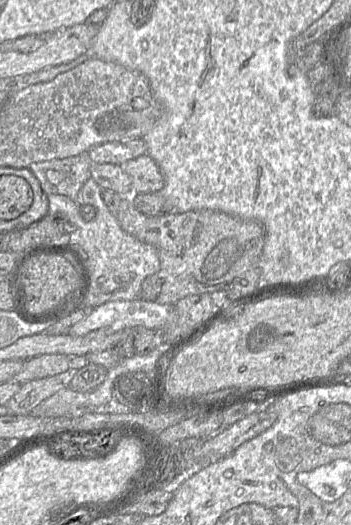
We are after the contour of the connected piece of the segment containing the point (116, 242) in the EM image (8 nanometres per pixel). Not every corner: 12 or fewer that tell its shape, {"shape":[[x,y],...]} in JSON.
{"shape":[[48,195],[73,226],[89,286],[76,311],[140,297],[157,249],[110,211],[86,222],[78,202]]}

